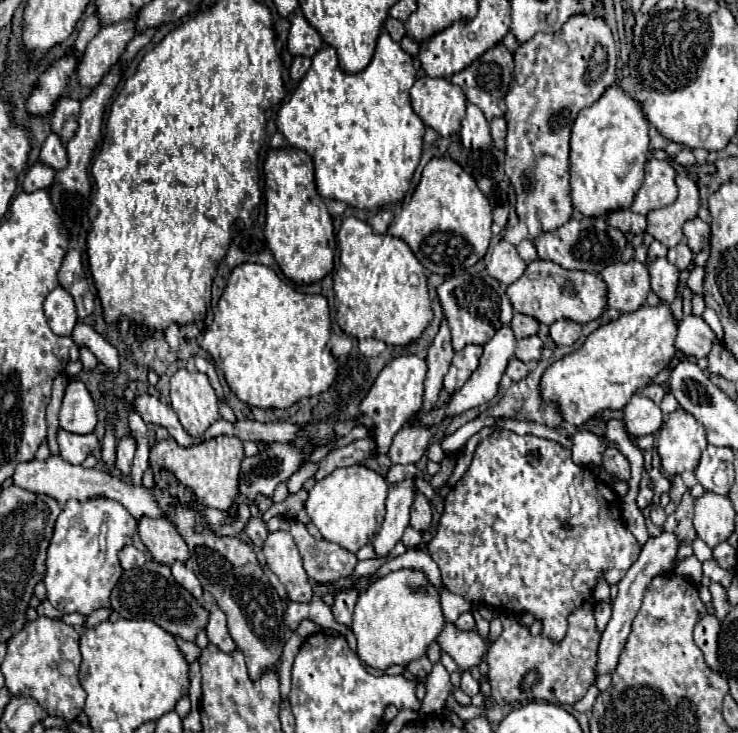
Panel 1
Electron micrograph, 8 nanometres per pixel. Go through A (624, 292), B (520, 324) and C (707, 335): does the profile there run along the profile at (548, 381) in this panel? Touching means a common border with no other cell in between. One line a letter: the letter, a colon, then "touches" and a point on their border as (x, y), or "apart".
A: touches (633, 310)
B: apart
C: touches (675, 337)

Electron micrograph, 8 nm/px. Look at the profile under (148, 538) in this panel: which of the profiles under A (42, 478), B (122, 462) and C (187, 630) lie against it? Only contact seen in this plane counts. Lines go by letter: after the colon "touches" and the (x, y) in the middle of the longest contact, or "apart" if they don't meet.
A: touches (151, 516)
B: apart
C: touches (160, 562)

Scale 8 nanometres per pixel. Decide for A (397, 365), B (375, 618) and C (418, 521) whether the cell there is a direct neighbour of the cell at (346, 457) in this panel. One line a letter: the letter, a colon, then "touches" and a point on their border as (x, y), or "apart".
A: touches (374, 446)
B: apart
C: apart

